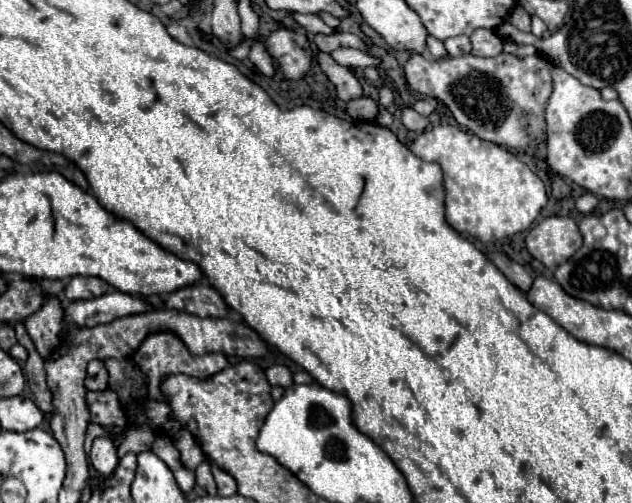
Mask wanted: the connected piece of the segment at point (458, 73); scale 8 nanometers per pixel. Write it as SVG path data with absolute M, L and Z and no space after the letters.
M411 53L404 66L409 85L423 95L443 101L461 127L473 131L485 141L509 145L517 151L527 151L531 137L545 137L543 109L551 95L549 69L551 61L541 55L517 59L507 53L489 59L467 55L457 59L449 57L445 61L427 61L421 55Z

